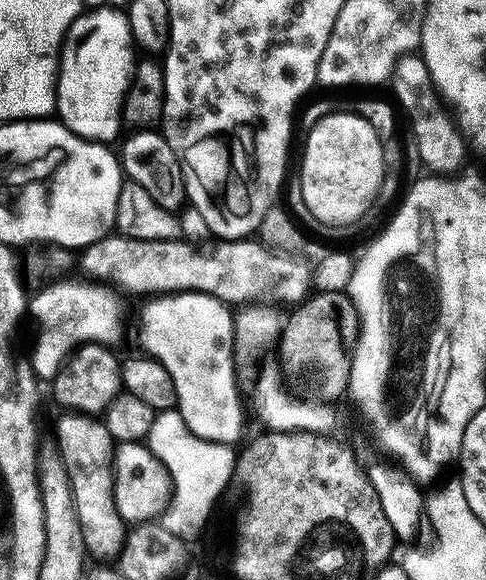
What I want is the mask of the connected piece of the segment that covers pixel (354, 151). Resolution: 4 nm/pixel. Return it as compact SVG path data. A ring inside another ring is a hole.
M335 113L323 115L318 121L318 125L314 125L314 129L307 132L306 138L308 138L308 140L304 143L304 160L300 163L300 199L304 202L305 209L308 210L318 222L325 223L328 227L347 228L349 223L358 221L362 216L368 214L370 208L377 202L380 194L380 186L384 180L385 144L380 142L379 137L376 136L376 131L367 121L357 115L349 115L347 113L341 113L341 115L335 115Z

